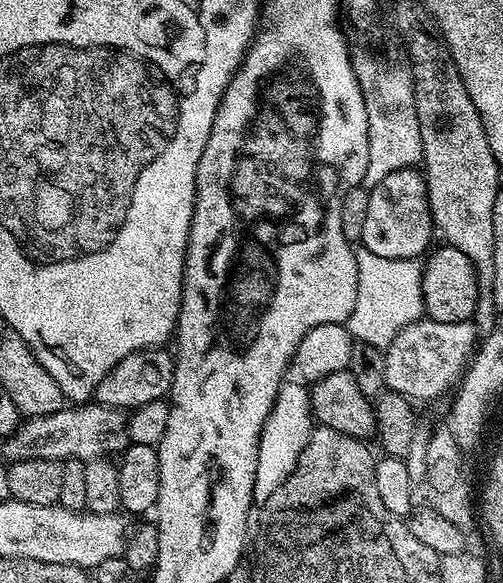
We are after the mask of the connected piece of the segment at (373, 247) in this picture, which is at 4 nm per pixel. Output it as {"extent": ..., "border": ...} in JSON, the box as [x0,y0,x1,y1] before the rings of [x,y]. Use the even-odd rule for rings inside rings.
{"extent":[359,166,434,260],"border":[[[415,166],[400,168],[370,188],[366,221],[359,240],[366,250],[377,257],[419,260],[429,250],[432,235],[434,226],[427,185]]]}

